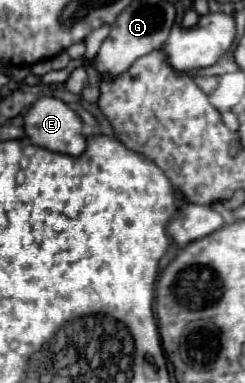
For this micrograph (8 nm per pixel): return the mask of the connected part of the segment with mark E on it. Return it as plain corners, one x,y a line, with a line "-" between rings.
47,96
47,98
39,98
27,112
25,112
25,132
29,142
53,150
53,152
61,152
61,154
69,154
69,156
81,156
87,148
87,134
83,132
83,120
79,118
79,114
69,108
63,100

